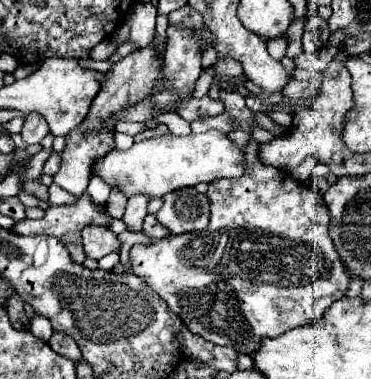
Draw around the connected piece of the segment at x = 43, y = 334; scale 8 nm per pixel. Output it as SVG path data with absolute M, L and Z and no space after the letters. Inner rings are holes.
M35 316L33 320L31 320L31 334L35 336L35 338L39 338L41 342L49 342L49 338L51 338L51 334L53 334L53 330L51 330L51 324L47 322L47 318L43 318L43 316Z

